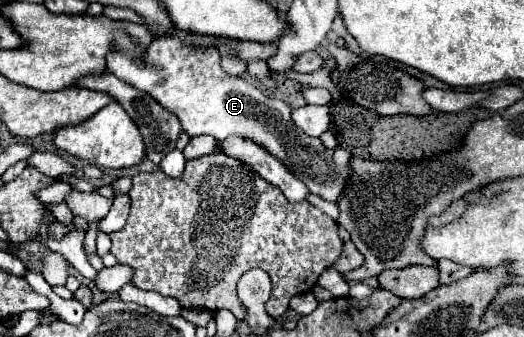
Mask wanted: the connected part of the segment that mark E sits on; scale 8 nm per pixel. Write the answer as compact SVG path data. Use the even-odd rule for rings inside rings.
M157 37L147 47L147 65L131 61L131 55L109 55L109 73L121 81L149 93L163 107L179 115L183 131L191 137L211 135L219 141L237 135L261 145L267 153L279 159L307 189L331 203L339 203L351 171L353 155L343 147L325 147L317 137L305 135L291 119L291 107L285 101L263 95L255 85L241 77L229 77L219 65L217 51L199 51L181 47L177 39Z

